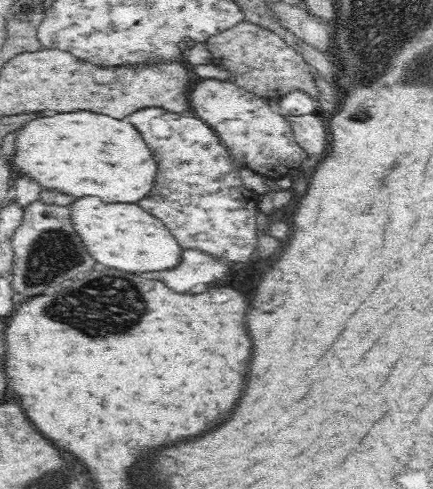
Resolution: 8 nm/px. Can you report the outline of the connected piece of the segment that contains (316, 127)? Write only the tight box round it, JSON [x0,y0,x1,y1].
[284,114,328,156]

